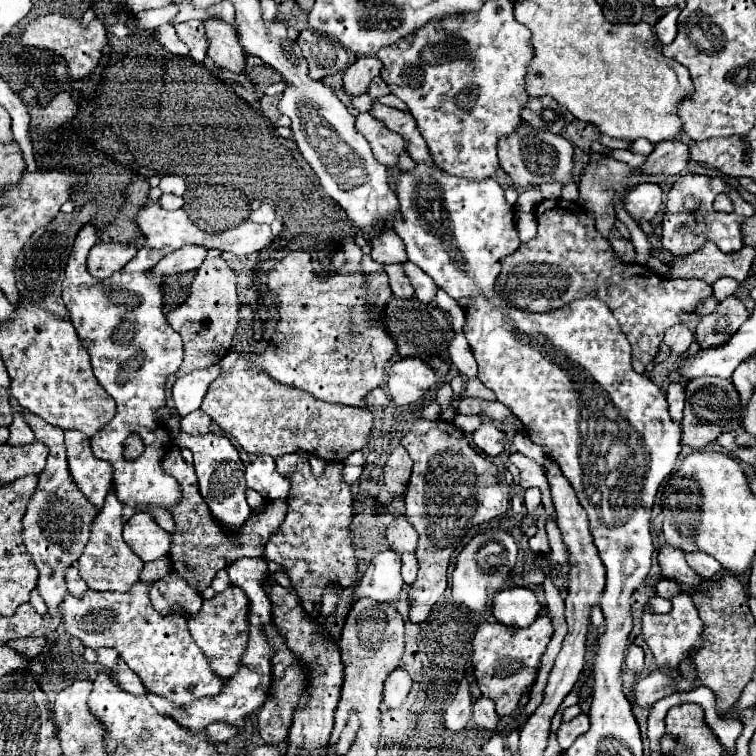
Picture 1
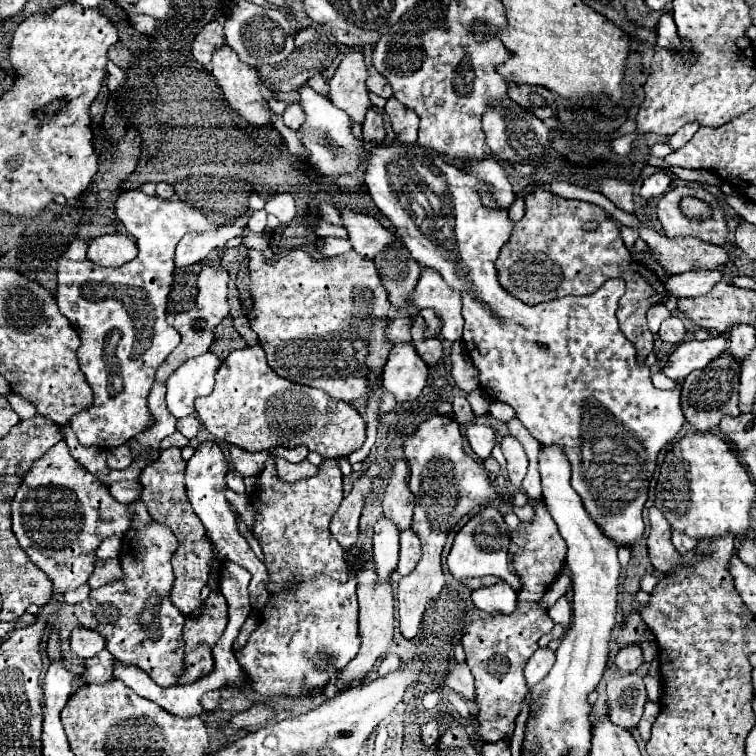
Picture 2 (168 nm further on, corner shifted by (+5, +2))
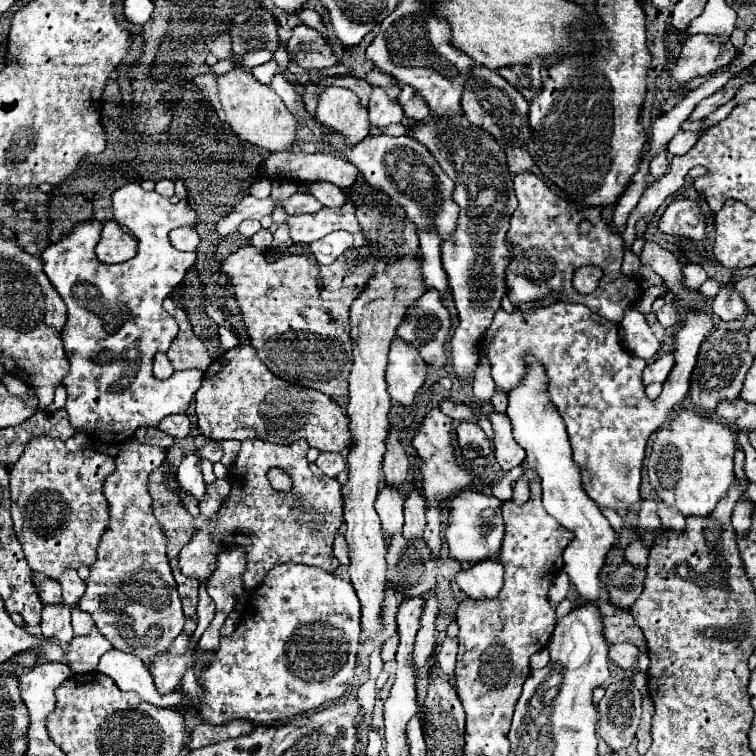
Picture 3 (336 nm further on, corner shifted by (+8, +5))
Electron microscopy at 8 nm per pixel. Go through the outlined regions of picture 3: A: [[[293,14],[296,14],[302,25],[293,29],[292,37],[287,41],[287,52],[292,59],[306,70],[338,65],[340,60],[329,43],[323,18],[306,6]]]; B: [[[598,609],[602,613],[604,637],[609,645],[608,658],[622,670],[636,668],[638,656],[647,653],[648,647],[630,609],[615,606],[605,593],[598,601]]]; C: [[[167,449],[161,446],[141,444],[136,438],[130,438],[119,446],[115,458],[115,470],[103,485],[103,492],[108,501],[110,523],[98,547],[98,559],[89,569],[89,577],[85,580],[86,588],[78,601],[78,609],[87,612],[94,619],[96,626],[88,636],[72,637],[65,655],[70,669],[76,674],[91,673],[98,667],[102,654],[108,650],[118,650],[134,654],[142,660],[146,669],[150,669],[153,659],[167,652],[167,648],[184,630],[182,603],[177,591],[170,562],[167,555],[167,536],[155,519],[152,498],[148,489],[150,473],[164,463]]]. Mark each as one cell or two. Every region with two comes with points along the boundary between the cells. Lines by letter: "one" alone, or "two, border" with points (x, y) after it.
A: two, border (302, 24), (310, 25), (327, 38)
B: two, border (609, 645), (612, 643), (628, 642), (640, 653)
C: two, border (95, 626), (104, 637), (113, 648)

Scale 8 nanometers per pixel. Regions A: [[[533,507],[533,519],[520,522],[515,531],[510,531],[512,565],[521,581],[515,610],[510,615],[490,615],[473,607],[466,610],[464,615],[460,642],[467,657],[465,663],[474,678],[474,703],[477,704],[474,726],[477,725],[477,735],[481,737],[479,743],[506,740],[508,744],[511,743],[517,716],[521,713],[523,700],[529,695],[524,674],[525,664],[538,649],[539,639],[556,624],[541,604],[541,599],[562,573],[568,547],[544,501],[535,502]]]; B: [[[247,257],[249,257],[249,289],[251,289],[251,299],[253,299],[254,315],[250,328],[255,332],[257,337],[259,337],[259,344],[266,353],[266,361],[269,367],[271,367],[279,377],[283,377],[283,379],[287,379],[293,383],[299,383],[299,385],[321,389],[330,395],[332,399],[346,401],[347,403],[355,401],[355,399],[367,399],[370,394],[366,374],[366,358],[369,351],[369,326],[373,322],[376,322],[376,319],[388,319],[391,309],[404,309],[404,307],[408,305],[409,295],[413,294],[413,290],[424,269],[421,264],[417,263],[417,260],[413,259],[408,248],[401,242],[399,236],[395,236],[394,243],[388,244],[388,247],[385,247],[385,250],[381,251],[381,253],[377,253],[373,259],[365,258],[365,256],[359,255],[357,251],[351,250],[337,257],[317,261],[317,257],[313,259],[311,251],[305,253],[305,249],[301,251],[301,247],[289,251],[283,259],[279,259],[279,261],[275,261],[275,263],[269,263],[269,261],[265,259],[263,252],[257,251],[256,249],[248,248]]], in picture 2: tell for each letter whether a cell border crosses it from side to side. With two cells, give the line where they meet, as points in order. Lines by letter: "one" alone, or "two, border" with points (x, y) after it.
A: one
B: two, border (373, 259), (374, 267), (387, 292), (392, 308)

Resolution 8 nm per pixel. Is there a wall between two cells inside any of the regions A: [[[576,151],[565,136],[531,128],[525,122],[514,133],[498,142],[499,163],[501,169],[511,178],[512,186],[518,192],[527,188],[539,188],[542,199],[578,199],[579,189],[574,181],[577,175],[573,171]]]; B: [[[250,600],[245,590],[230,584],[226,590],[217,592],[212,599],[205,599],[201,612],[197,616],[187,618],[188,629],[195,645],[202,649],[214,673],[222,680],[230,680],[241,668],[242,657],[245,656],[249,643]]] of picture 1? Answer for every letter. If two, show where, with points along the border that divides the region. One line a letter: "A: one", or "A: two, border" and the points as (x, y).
A: two, border (538, 187), (543, 182), (557, 181), (561, 184), (561, 197)
B: one

